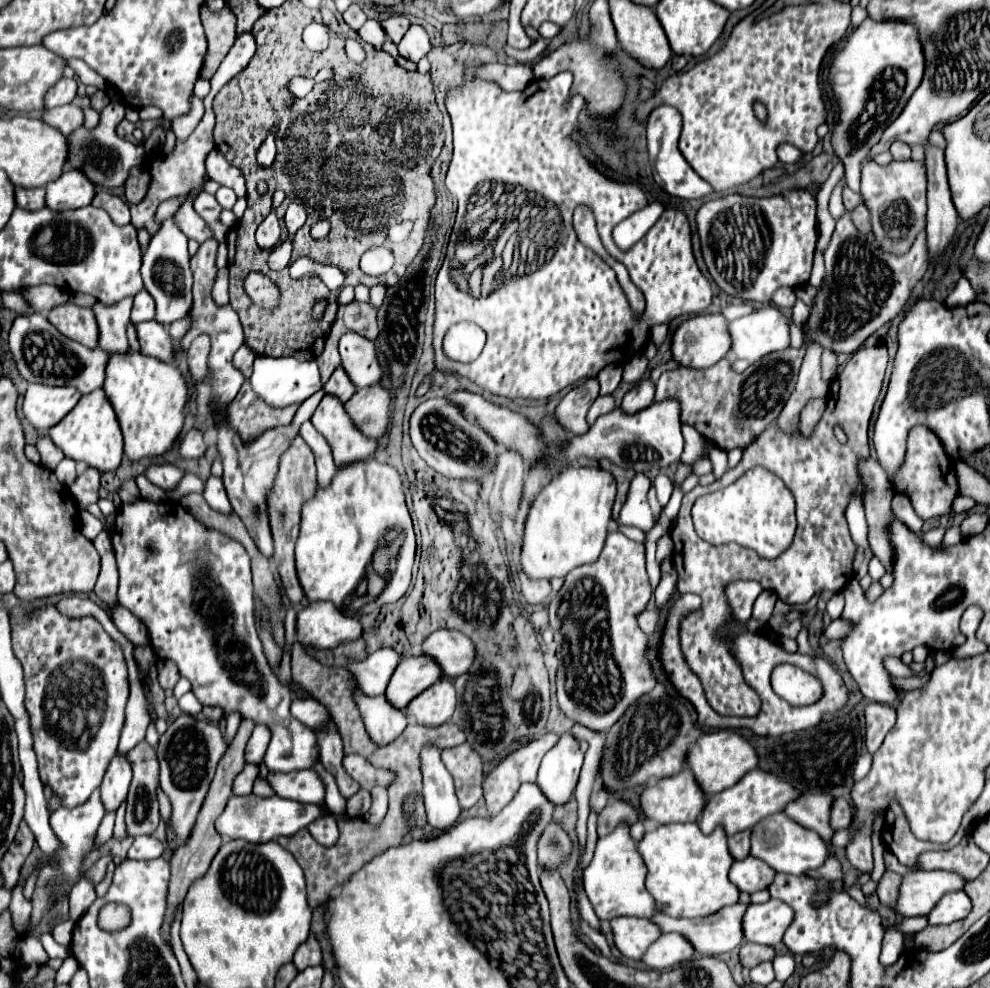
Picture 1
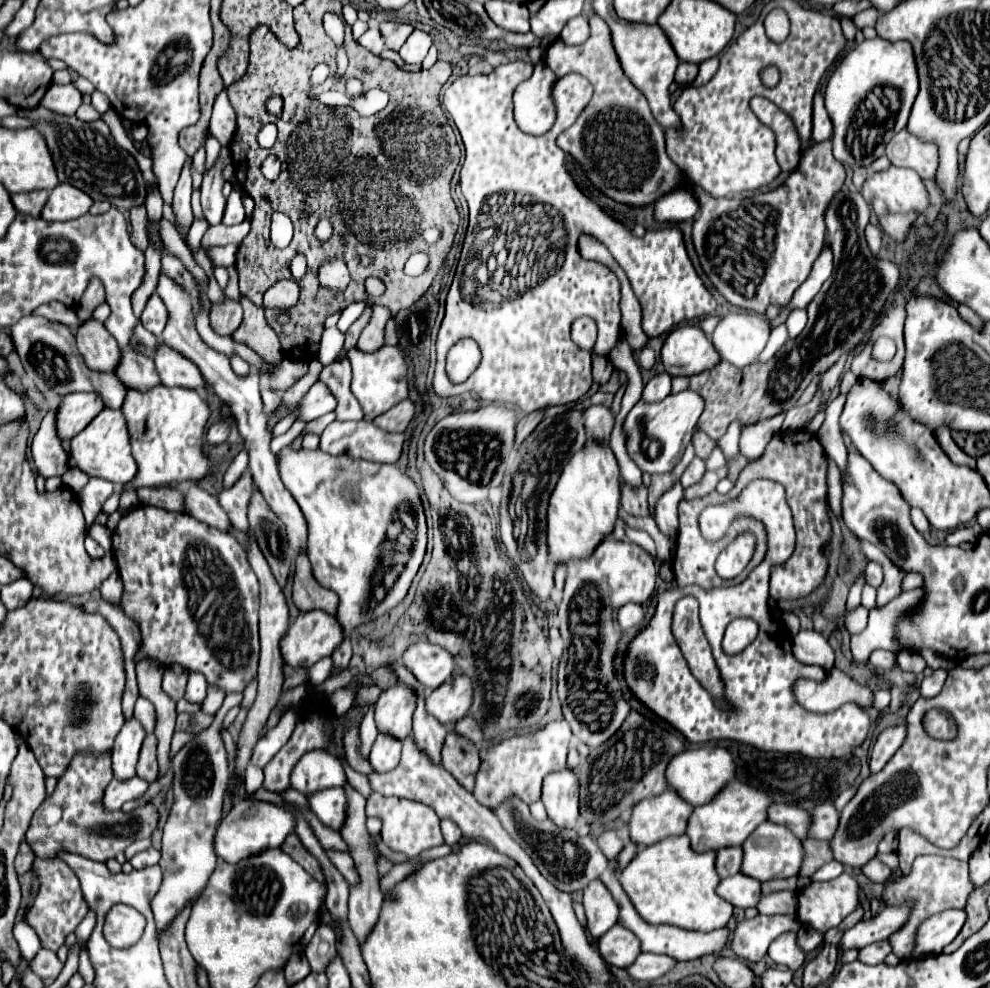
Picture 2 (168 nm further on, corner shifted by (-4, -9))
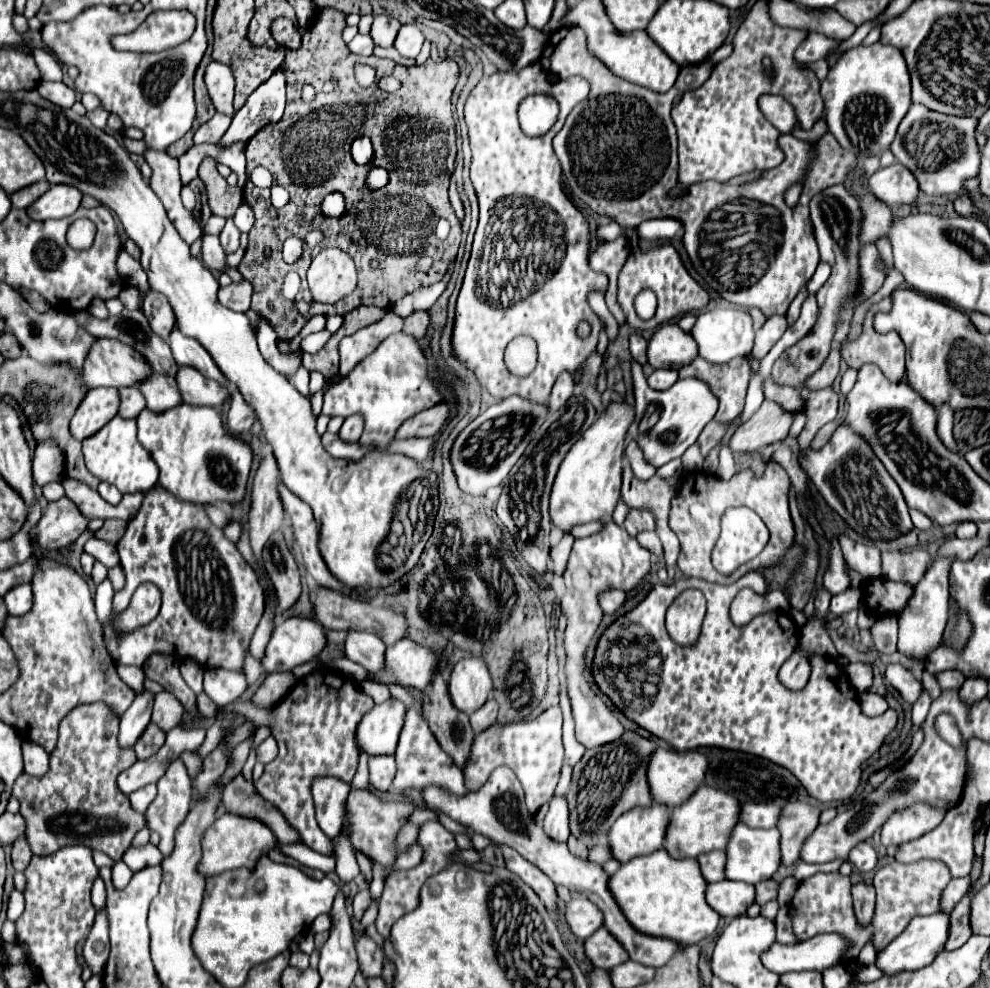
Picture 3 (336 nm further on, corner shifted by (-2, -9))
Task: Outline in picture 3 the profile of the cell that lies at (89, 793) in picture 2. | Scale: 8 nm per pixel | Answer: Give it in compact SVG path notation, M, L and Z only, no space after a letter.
M78 706L60 722L60 738L50 754L50 770L42 778L20 774L14 782L14 796L20 800L20 814L26 820L26 840L36 856L50 856L64 846L82 844L118 862L134 834L146 828L144 814L134 812L128 798L118 794L116 776L130 768L136 758L146 760L156 754L166 734L150 724L134 750L122 750L116 742L118 722L108 706Z

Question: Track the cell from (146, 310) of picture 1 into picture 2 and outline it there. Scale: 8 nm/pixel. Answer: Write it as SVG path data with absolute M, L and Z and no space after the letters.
M158 294L150 296L140 320L142 320L144 328L150 330L152 334L156 334L156 336L162 334L162 330L164 330L164 326L168 322L168 310L166 310L166 306L164 306L164 302L162 302L162 298Z

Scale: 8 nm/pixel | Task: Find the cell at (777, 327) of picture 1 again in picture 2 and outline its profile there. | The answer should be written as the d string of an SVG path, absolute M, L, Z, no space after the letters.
M730 312L726 314L710 340L722 360L744 368L752 364L764 350L770 336L768 320L758 312Z

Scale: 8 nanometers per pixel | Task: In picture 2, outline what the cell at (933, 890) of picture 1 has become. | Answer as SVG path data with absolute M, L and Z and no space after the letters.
M906 904L898 908L884 908L876 918L858 922L854 928L844 932L840 940L840 948L842 950L850 950L850 948L860 950L872 942L886 940L892 932L896 932L908 920L908 910L910 908Z

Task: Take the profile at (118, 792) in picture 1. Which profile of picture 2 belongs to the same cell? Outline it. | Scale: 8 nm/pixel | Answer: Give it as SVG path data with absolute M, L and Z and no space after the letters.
M130 718L130 720L124 722L120 734L116 736L114 748L112 748L114 778L128 780L136 774L138 752L140 752L140 746L142 746L144 738L146 738L146 732L136 718Z

